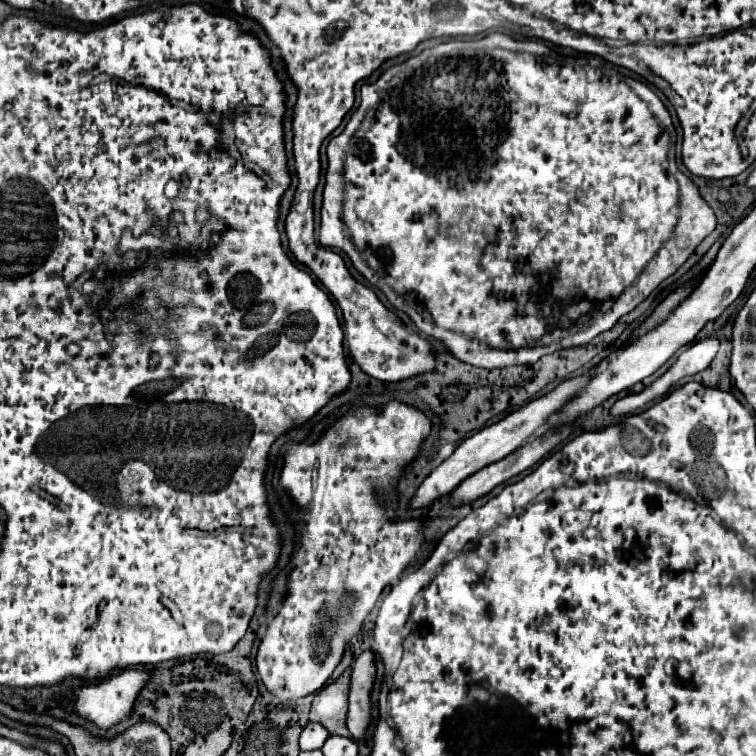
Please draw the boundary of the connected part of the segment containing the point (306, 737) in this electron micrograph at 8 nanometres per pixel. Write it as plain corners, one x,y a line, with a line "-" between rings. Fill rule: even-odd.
309,722
301,732
299,746
301,746
301,750
315,750
315,748
321,748
327,738
329,738
329,732
323,724

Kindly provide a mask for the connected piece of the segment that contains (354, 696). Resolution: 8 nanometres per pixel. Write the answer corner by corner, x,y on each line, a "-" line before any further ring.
373,650
361,652
353,668
355,672
351,672
347,728
353,740
361,740
371,724
371,690
373,690
375,674
377,674
375,652

